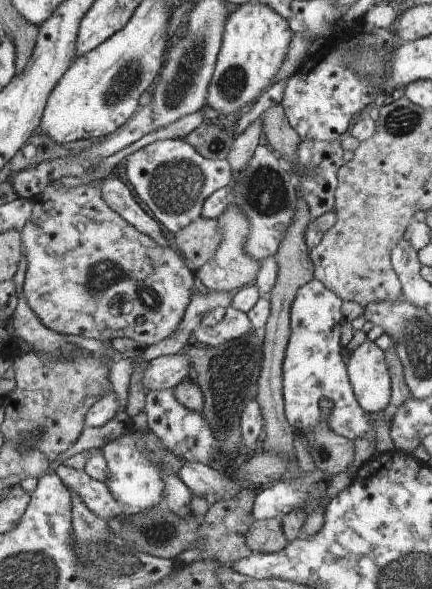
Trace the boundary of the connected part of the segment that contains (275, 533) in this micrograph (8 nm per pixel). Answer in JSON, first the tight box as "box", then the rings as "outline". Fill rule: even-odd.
{"box":[246,519,287,553],"outline":[[[281,519],[255,520],[246,535],[253,552],[273,553],[287,545]]]}

